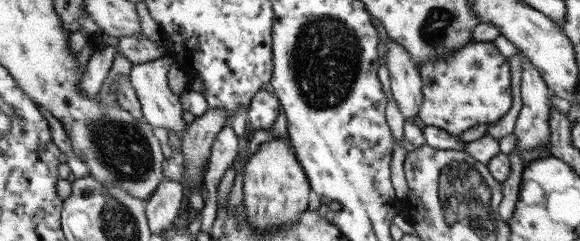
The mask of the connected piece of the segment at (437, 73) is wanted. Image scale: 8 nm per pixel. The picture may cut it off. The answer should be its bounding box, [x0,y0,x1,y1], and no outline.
[419,41,513,137]

